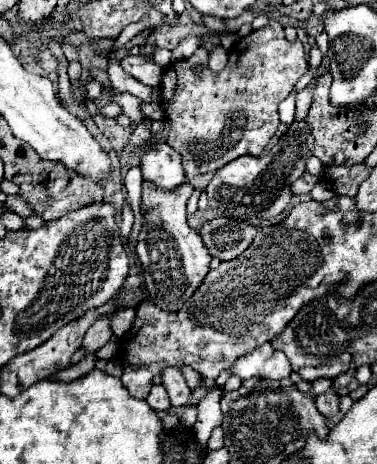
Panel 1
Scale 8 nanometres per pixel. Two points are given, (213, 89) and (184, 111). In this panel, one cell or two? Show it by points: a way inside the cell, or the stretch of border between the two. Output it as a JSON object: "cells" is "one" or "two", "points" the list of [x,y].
{"cells":"one","points":[[197,92]]}

